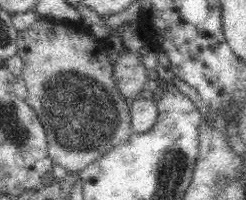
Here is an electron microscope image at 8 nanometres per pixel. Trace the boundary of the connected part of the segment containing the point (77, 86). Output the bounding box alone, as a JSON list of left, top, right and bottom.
[17,19,132,172]

